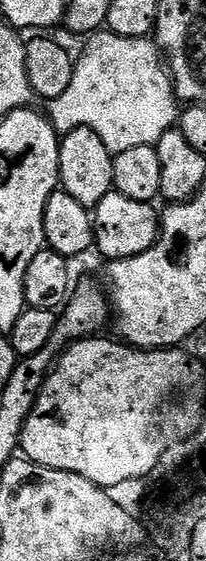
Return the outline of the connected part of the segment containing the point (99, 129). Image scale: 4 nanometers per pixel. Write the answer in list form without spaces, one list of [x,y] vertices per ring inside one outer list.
[[[99,30],[87,40],[89,42],[74,66],[72,86],[68,86],[64,96],[49,101],[48,115],[54,129],[59,134],[77,128],[96,130],[96,134],[100,134],[100,142],[104,142],[112,154],[133,150],[135,146],[157,145],[160,137],[171,131],[180,120],[180,101],[174,94],[174,81],[157,43],[150,38],[124,38],[109,30]]]

